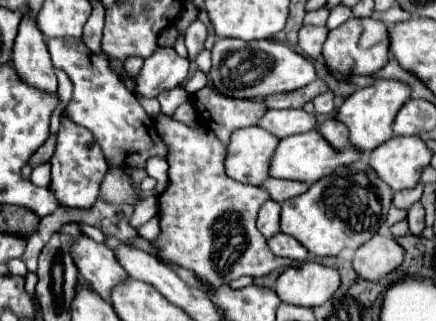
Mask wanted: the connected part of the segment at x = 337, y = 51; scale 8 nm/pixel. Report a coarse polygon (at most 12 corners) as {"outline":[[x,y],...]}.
{"outline":[[375,17],[329,31],[327,69],[341,79],[377,73],[389,33]]}

